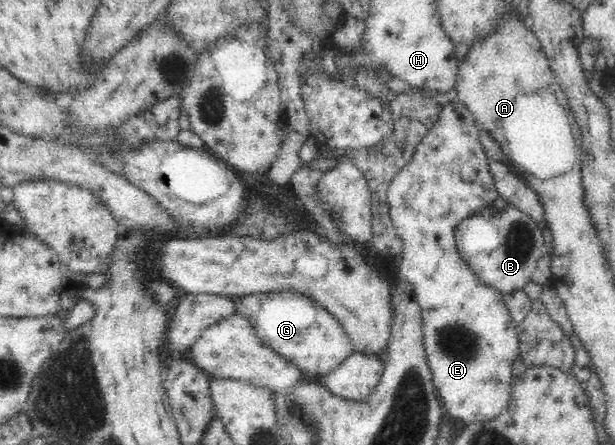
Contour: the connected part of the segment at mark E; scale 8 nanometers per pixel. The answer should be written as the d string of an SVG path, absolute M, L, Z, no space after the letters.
M451 95L443 99L443 108L439 120L424 136L421 144L417 146L415 156L404 166L389 183L387 189L387 198L390 208L390 218L398 232L398 235L403 241L403 250L400 252L399 266L396 274L403 282L408 282L412 286L412 296L418 302L421 309L422 329L423 329L423 344L425 345L425 356L431 369L433 385L436 388L436 394L441 397L439 402L443 402L442 410L445 412L447 420L454 422L456 419L462 420L466 424L471 422L489 422L493 418L497 418L511 400L511 380L513 372L513 363L520 358L519 356L519 331L518 324L510 317L510 312L504 301L504 294L489 285L483 284L482 280L469 268L465 259L457 250L457 241L455 241L455 232L457 226L464 220L470 217L478 216L477 212L485 208L489 208L494 200L497 200L499 193L495 186L495 179L489 171L489 158L482 148L479 140L479 132L481 128L475 121L473 114L464 106L463 103L456 101Z

